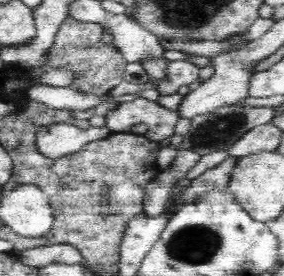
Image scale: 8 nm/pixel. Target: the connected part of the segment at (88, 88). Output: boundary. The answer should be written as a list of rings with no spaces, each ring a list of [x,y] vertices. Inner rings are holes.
[[[72,17],[66,19],[58,32],[54,47],[51,49],[50,63],[46,70],[64,67],[80,72],[82,81],[76,82],[74,88],[96,96],[113,91],[125,81],[123,75],[128,62],[114,45],[104,41],[102,29],[103,27],[97,23],[78,21]]]

